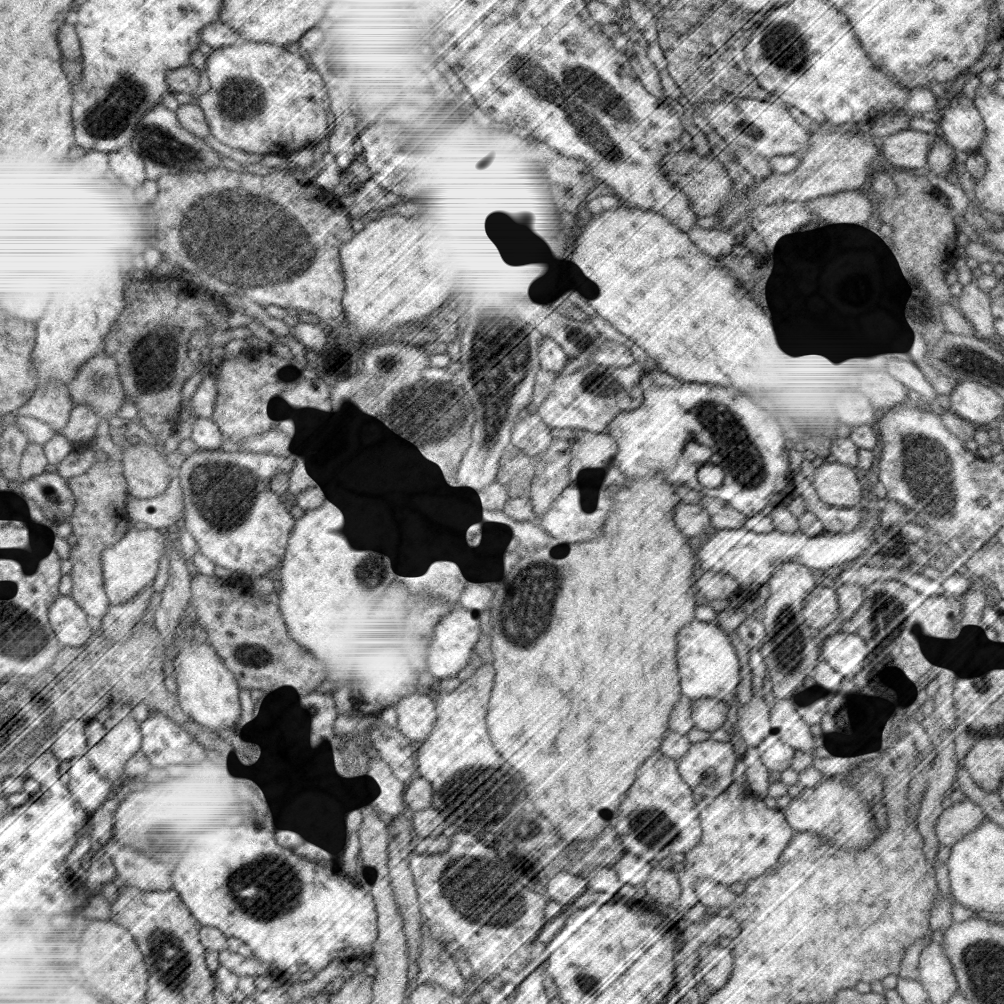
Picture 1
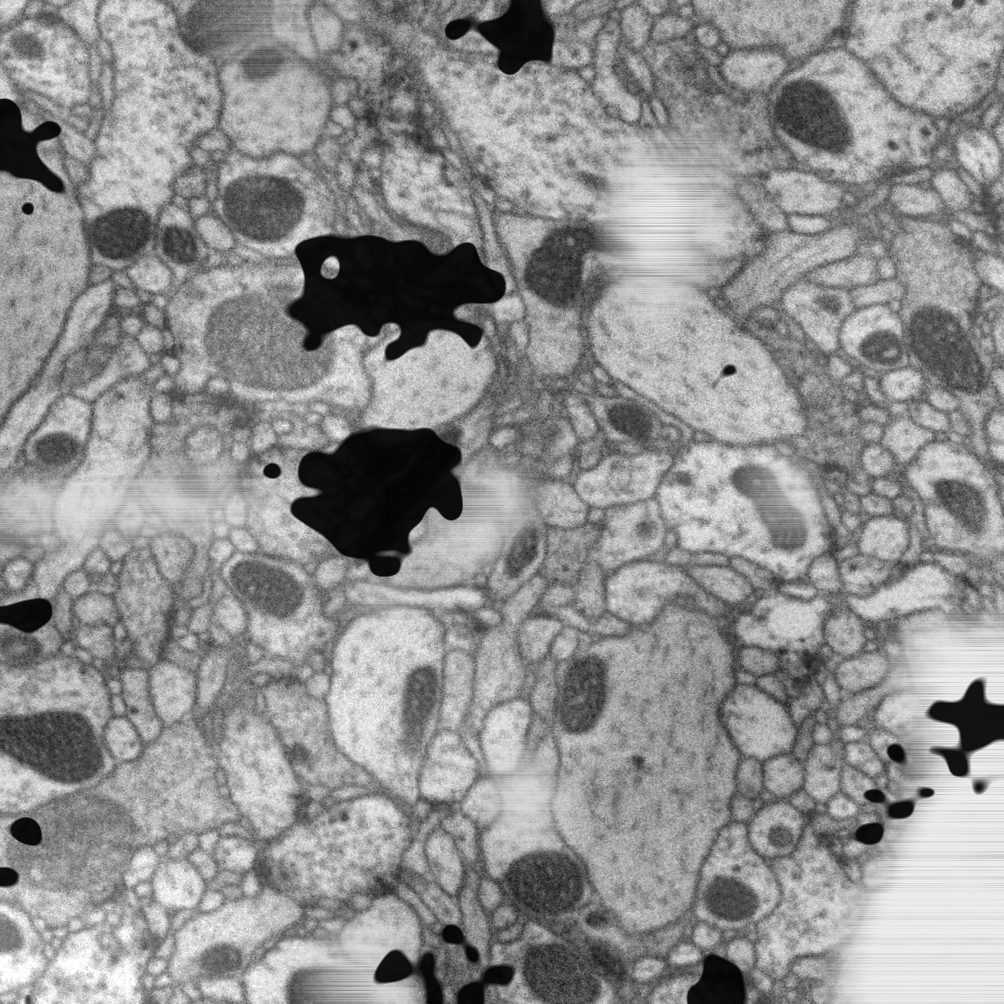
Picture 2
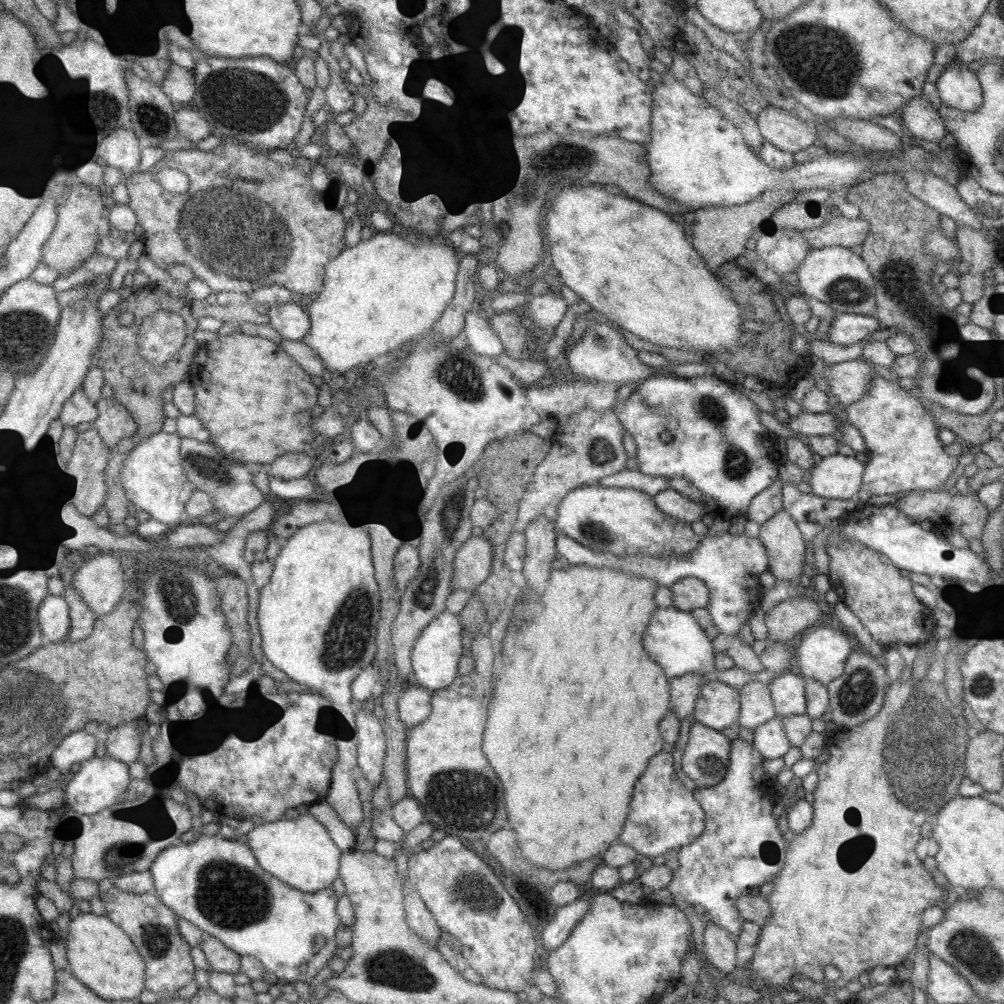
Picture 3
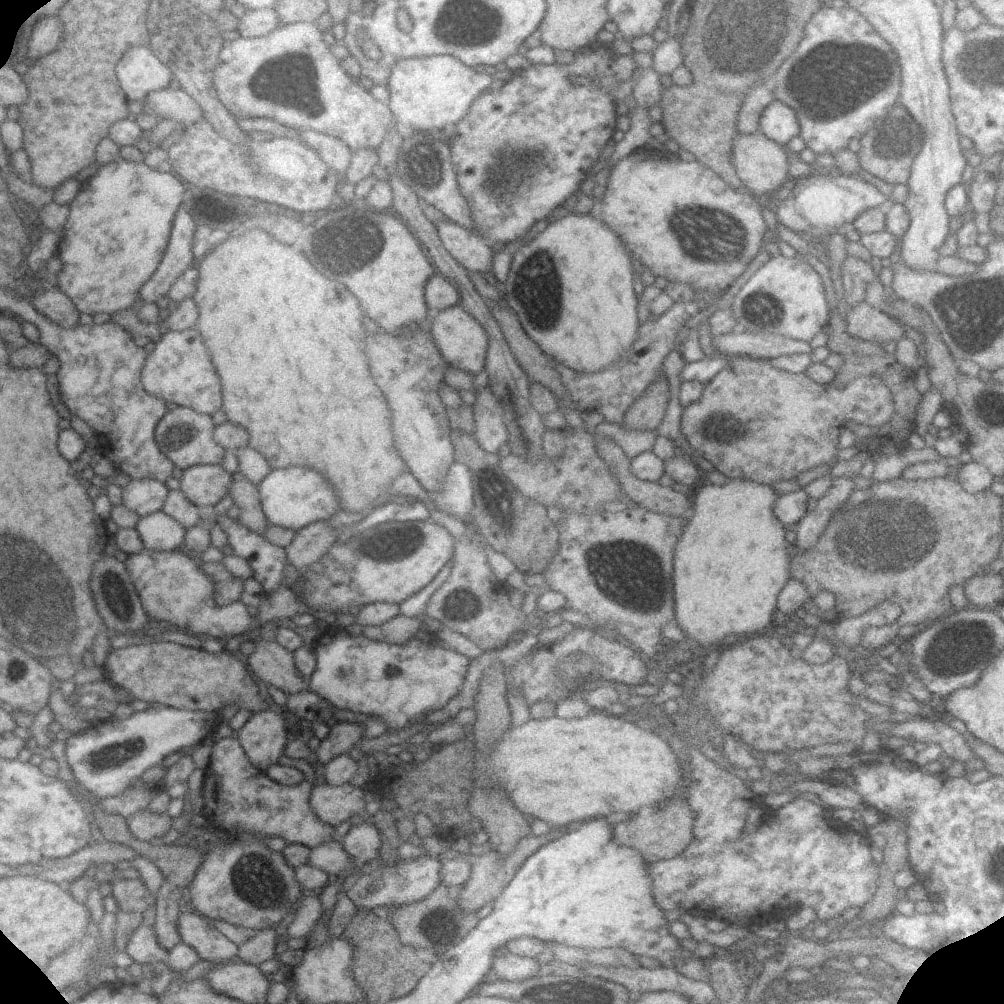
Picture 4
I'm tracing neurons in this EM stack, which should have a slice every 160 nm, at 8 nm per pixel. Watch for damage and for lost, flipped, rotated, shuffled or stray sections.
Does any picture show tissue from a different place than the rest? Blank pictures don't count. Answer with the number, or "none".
none

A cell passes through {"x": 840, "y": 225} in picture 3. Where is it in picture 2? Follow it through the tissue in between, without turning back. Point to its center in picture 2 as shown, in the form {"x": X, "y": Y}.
{"x": 881, "y": 292}

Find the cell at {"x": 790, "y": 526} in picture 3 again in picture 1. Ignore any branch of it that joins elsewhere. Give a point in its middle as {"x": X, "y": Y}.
{"x": 790, "y": 650}

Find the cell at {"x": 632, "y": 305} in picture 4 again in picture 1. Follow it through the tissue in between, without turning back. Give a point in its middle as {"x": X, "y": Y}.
{"x": 342, "y": 558}

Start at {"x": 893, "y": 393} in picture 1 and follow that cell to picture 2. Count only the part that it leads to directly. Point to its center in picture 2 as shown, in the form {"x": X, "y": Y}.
{"x": 904, "y": 438}

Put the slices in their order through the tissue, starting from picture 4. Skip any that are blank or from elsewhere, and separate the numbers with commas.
4, 3, 2, 1

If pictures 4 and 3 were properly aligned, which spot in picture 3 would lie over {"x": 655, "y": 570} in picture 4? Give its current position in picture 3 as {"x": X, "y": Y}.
{"x": 428, "y": 352}

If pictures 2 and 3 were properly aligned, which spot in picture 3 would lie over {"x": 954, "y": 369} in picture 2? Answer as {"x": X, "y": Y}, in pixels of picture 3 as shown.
{"x": 919, "y": 317}

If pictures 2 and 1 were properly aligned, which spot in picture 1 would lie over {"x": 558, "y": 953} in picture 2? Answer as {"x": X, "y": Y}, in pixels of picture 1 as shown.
{"x": 478, "y": 868}

